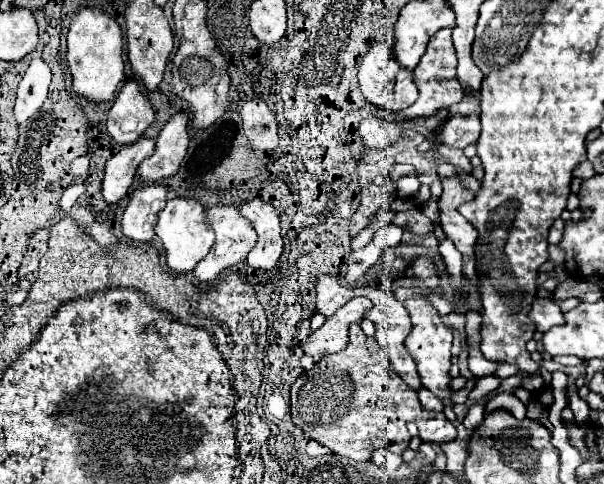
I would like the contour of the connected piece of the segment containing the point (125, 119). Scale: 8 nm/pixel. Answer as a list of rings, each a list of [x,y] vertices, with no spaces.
[[[129,80],[119,90],[109,114],[107,114],[107,132],[115,142],[131,144],[137,142],[145,128],[155,120],[151,102],[143,96],[137,80]]]

